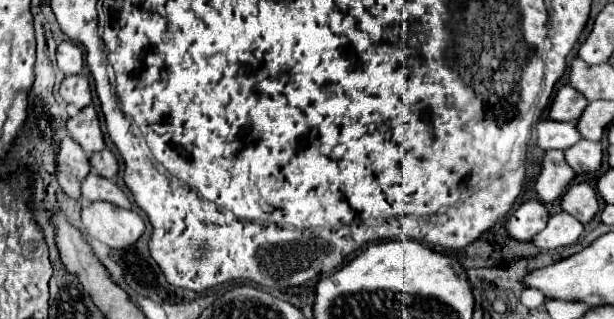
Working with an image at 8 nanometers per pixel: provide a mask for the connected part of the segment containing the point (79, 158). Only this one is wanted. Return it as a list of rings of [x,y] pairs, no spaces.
[[[66,137],[58,153],[58,175],[56,175],[66,195],[70,195],[72,199],[82,197],[80,193],[82,179],[86,179],[90,169],[92,167],[88,153],[82,151],[82,147],[78,147],[78,143],[74,143],[72,137]]]

